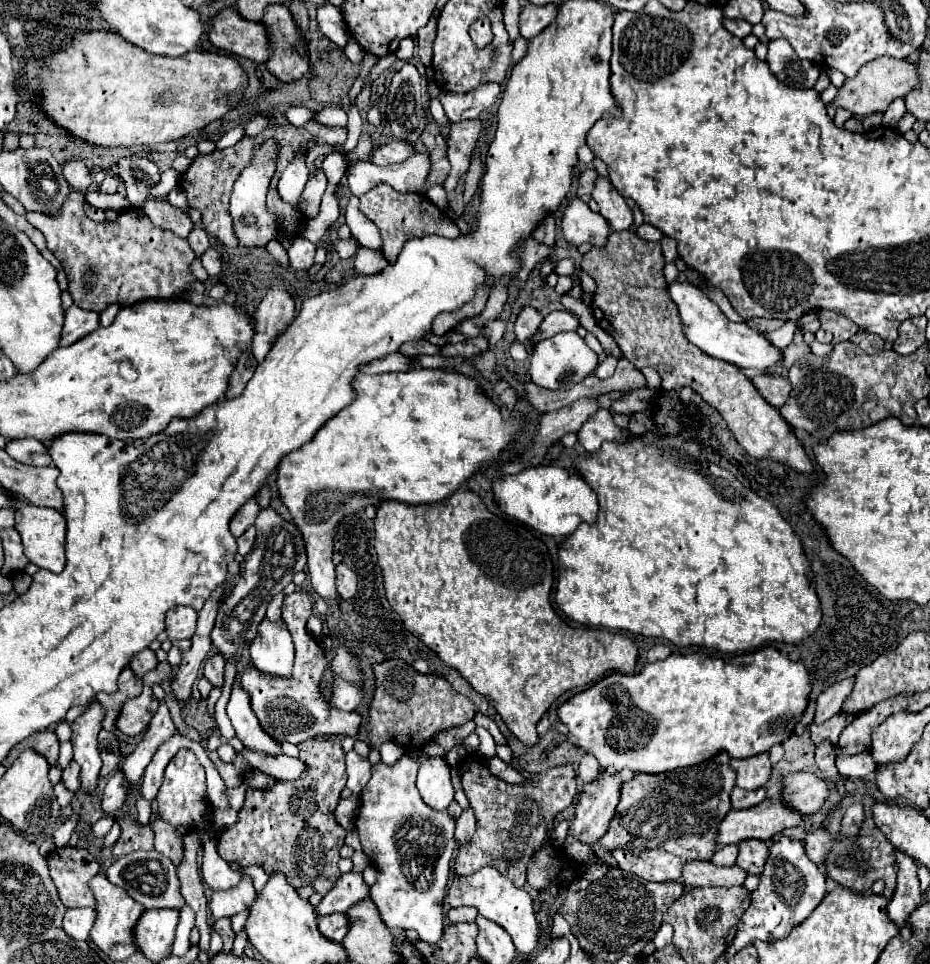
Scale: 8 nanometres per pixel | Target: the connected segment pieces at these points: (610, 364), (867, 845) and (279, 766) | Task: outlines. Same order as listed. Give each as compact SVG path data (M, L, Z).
M607 356L607 358L597 366L595 376L597 376L597 378L609 378L609 376L613 376L617 362L619 362L619 360L617 360L615 356Z
M849 794L849 796L841 802L839 810L833 814L833 818L831 818L829 826L827 826L827 830L829 830L831 836L835 838L835 846L833 846L833 850L831 850L831 854L829 854L829 858L827 858L827 868L829 868L827 874L829 874L835 882L839 882L841 886L845 886L845 888L849 888L849 890L855 888L855 892L863 892L863 884L873 884L875 880L881 878L881 880L885 882L883 896L885 896L887 900L891 900L891 894L895 892L895 878L897 878L897 866L895 866L897 848L891 846L891 842L879 832L879 828L875 826L873 818L865 818L865 822L863 822L863 826L861 826L861 838L859 838L859 842L853 844L853 842L849 842L849 840L845 840L845 842L839 840L839 824L841 824L843 812L845 812L853 802L865 804L867 810L871 810L871 808L875 806L875 798L869 796L869 794Z
M243 750L243 754L255 768L281 780L295 780L303 774L303 768L305 768L303 760L291 758L291 756L267 756L251 750Z

